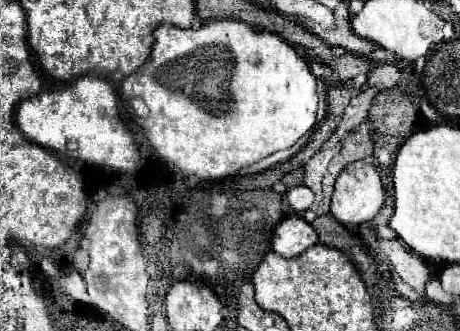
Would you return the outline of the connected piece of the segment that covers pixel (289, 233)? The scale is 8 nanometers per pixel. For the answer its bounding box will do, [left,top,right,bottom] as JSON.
[272,215,318,259]

